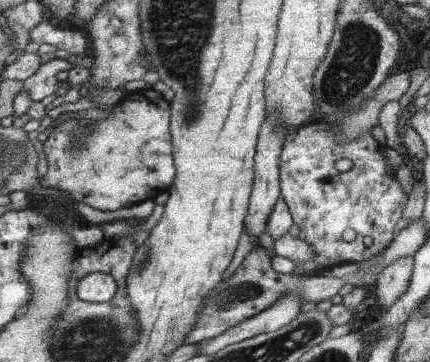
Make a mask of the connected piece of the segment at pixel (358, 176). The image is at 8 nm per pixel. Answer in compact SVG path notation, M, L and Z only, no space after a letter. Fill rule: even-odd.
M326 122L311 123L310 126L288 133L279 152L279 187L281 198L288 206L293 222L300 228L299 239L310 244L314 249L313 260L298 262L292 275L310 277L312 274L325 274L336 265L350 262L365 262L377 256L393 242L394 228L402 218L402 208L406 204L406 194L396 182L394 173L386 171L386 161L382 151L384 145L378 145L372 136L372 130L362 133L358 139L338 139L338 130L332 129ZM348 158L353 167L341 172L336 168L336 160ZM351 228L356 232L356 239L346 242L342 234Z

